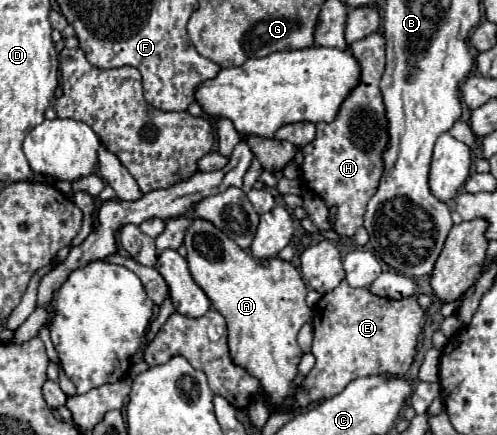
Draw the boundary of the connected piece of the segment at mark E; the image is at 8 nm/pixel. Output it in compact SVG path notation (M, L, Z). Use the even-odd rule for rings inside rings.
M342 280L332 292L316 302L312 324L312 354L316 356L316 364L306 376L294 408L308 406L312 400L332 398L340 394L348 382L368 374L390 372L404 376L414 362L418 336L426 326L426 316L416 298L380 298L368 288L352 288Z

